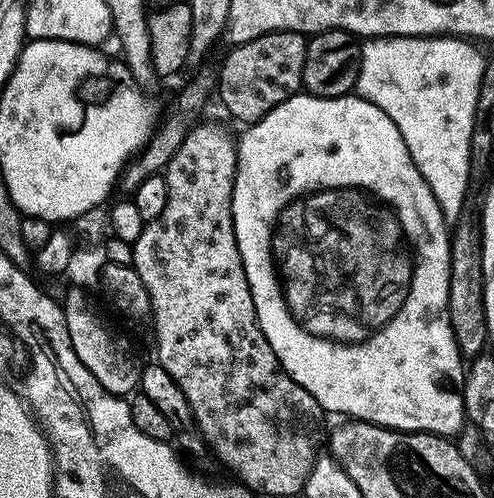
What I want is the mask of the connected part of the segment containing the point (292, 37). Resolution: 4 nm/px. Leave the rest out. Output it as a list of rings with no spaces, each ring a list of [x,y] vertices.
[[[271,31],[264,37],[254,37],[254,41],[237,43],[224,59],[218,75],[220,103],[240,122],[251,125],[266,117],[270,109],[282,105],[302,87],[302,62],[292,63],[292,47],[288,43],[301,42],[296,31]]]

